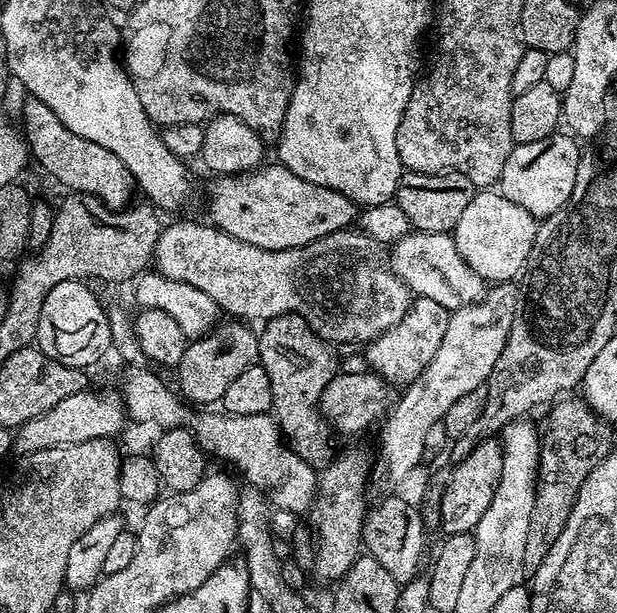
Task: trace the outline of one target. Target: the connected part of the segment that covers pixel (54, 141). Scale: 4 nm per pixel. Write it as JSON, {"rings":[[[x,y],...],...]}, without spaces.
{"rings":[[[28,96],[26,100],[27,102],[23,105],[21,132],[26,140],[30,156],[34,160],[35,157],[39,160],[40,167],[48,169],[67,188],[67,191],[78,191],[84,195],[90,195],[92,198],[94,198],[93,196],[100,197],[111,209],[125,208],[130,203],[131,196],[137,193],[135,178],[127,170],[125,163],[121,163],[121,159],[117,159],[117,155],[113,155],[113,151],[101,147],[101,143],[93,143],[89,139],[81,139],[81,135],[73,135],[73,131],[69,131],[69,127],[65,127],[61,123],[61,119],[57,119],[57,115],[53,115],[53,111],[49,107],[45,107],[45,103],[41,103],[36,97]]]}

